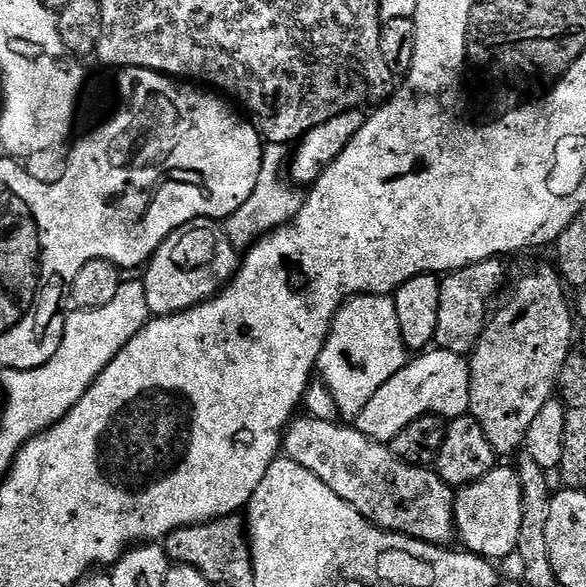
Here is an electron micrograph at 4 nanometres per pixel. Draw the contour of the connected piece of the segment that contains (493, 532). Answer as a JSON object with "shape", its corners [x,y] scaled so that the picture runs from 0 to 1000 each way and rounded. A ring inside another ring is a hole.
{"shape":[[[846,794],[834,807],[828,807],[814,821],[799,825],[782,833],[776,848],[776,905],[782,918],[790,918],[788,932],[814,947],[826,947],[829,954],[853,957],[863,947],[881,945],[886,918],[889,917],[889,896],[892,882],[892,843],[889,842],[889,821],[886,806],[877,796],[857,797]]]}

